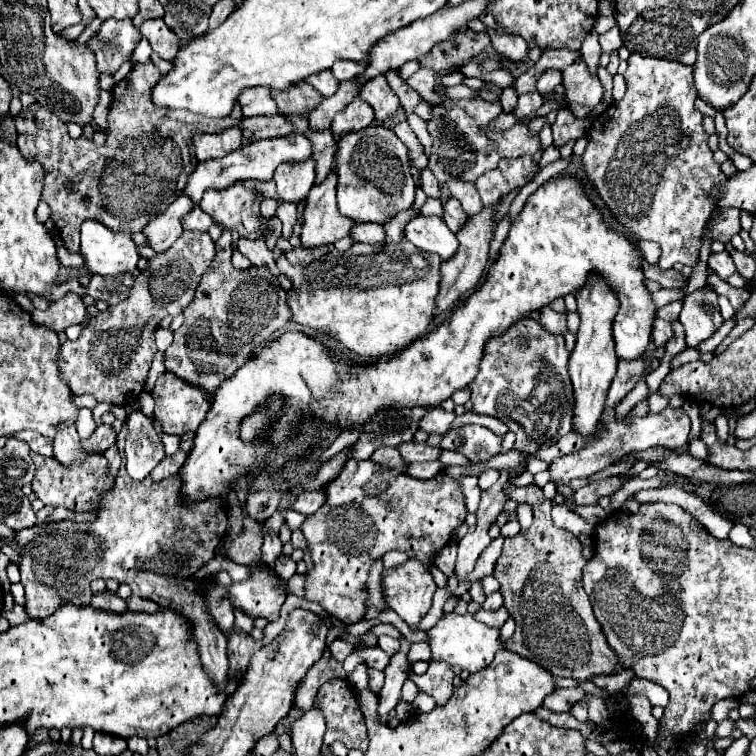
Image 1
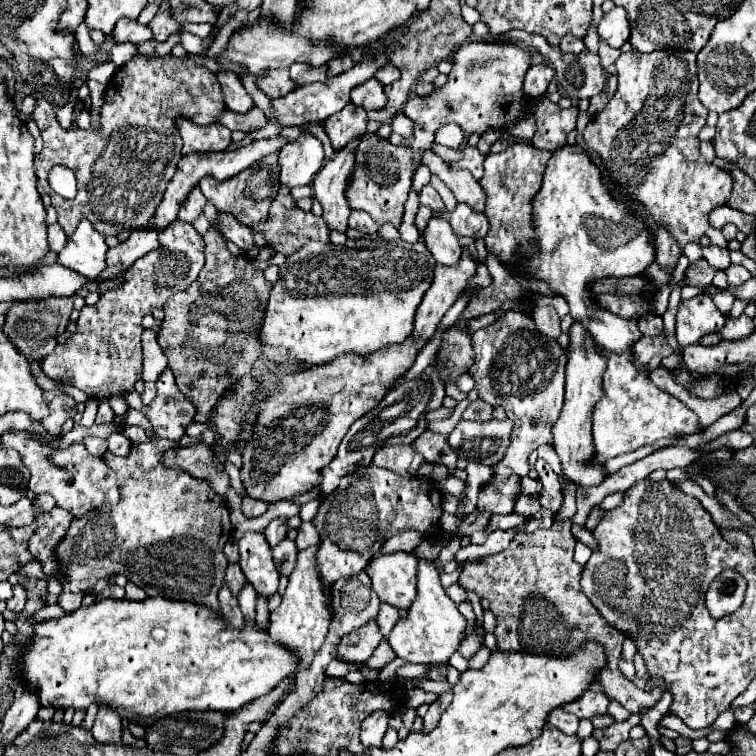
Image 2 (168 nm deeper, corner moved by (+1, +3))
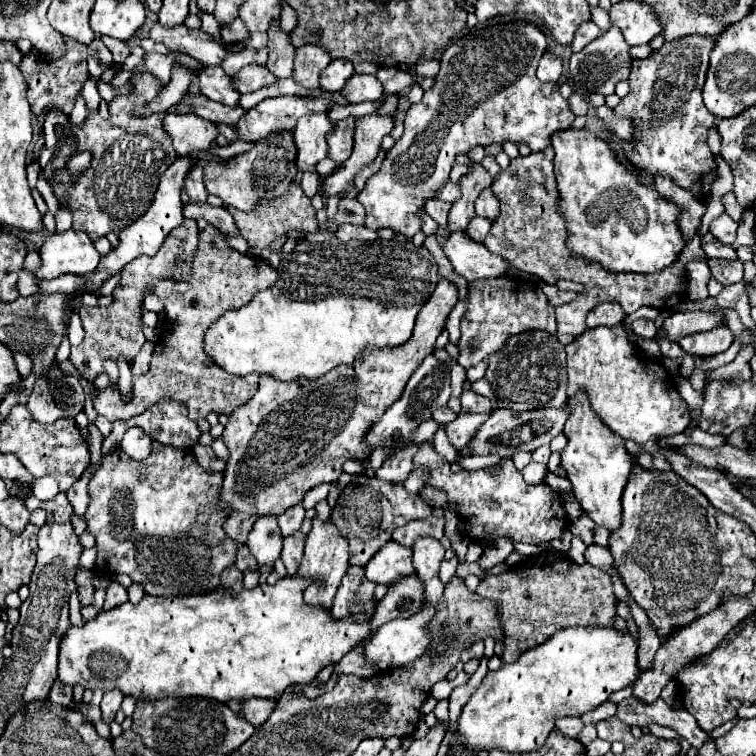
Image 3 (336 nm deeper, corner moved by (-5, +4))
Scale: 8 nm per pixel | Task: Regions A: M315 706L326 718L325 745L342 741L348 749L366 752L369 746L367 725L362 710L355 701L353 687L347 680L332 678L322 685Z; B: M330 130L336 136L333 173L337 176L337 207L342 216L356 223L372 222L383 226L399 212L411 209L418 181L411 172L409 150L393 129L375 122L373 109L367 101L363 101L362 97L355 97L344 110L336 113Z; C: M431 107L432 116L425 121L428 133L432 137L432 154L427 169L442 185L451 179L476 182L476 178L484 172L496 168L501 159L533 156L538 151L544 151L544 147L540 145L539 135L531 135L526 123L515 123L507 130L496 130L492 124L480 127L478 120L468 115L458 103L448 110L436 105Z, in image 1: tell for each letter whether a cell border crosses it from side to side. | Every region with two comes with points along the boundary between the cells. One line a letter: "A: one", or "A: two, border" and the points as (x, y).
A: one
B: two, border (374, 122), (361, 129), (346, 132), (336, 137)
C: one

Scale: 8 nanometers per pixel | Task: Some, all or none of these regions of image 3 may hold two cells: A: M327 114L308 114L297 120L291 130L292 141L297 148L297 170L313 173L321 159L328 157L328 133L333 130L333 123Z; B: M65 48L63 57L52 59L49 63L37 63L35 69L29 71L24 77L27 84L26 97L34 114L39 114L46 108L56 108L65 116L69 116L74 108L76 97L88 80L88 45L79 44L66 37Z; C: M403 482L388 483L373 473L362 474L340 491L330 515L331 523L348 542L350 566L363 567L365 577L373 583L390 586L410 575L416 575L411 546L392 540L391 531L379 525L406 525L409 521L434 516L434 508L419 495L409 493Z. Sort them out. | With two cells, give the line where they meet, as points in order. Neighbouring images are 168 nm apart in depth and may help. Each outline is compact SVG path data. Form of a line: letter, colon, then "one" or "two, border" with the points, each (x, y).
A: one
B: one
C: two, border (392, 540), (389, 540), (363, 567)

